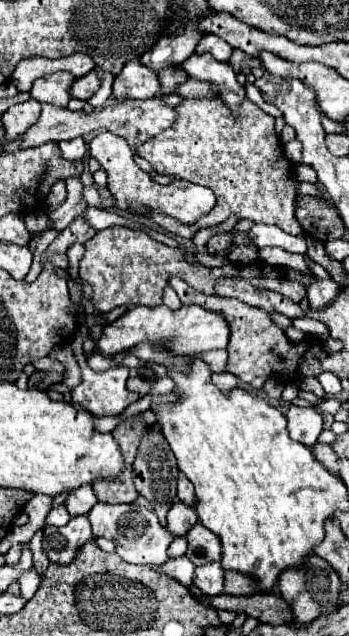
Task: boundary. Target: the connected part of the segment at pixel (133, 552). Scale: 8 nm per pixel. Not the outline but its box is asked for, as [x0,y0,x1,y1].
[89,503,173,565]

